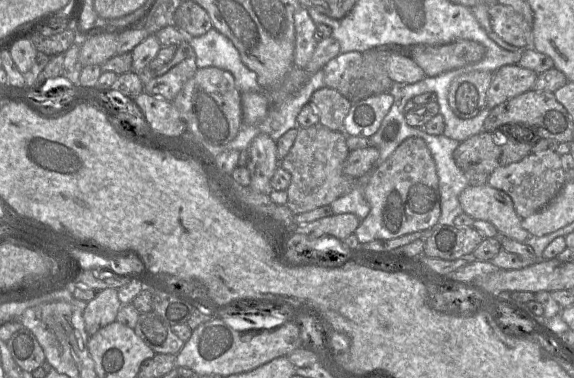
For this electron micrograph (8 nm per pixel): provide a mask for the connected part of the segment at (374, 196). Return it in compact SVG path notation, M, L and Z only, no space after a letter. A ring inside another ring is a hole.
M418 137L404 140L374 171L365 187L364 197L370 205L370 211L354 233L360 244L397 238L438 224L441 215L439 179L425 141Z

